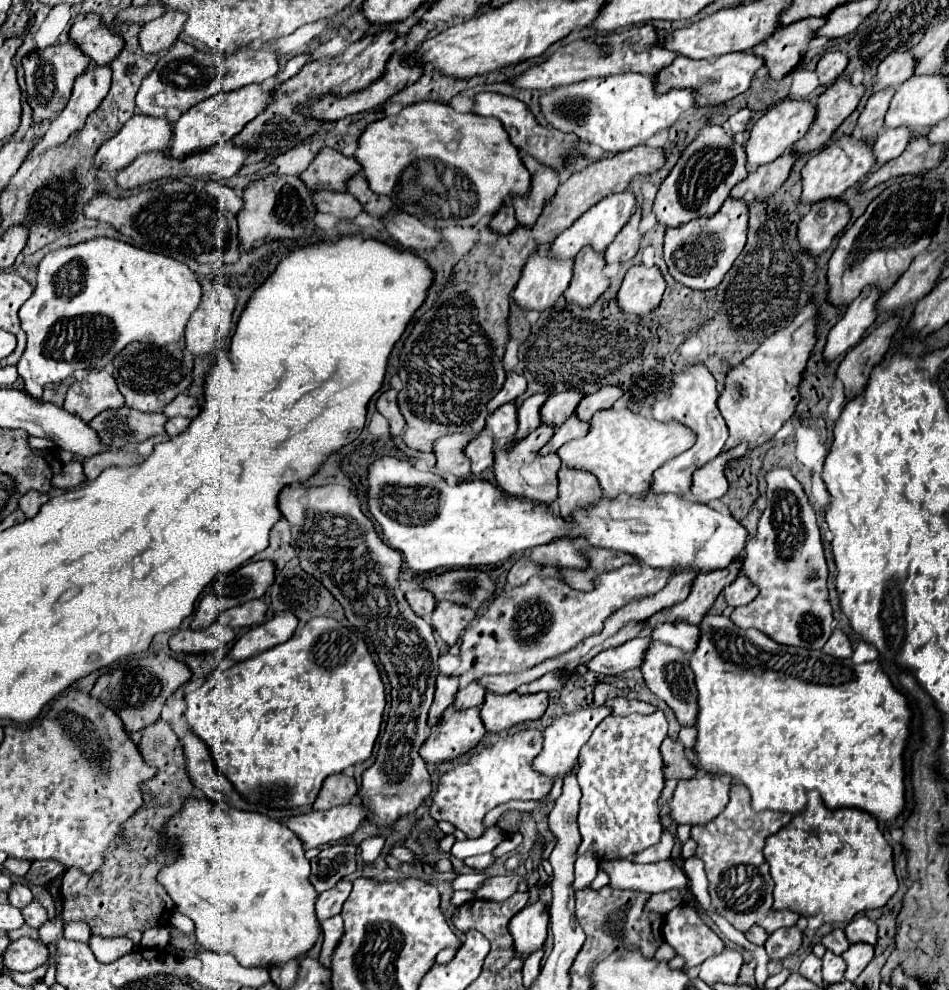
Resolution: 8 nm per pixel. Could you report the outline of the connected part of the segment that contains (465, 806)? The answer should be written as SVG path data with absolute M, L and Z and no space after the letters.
M526 730L512 738L502 738L480 754L474 754L466 764L460 764L440 776L440 786L432 796L430 816L434 820L448 820L456 824L456 828L466 832L468 838L482 836L482 818L492 808L510 800L540 800L550 792L552 780L546 780L546 776L538 776L530 768L532 758L540 750L542 732Z

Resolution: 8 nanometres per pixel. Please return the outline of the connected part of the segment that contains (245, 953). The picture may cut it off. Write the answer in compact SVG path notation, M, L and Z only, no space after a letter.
M210 798L190 800L186 808L168 824L168 836L180 840L180 856L174 864L158 874L158 882L166 888L176 910L196 924L196 940L212 952L228 952L248 968L278 968L288 960L306 956L322 934L314 904L316 888L310 884L310 862L304 858L300 838L276 820L216 804Z

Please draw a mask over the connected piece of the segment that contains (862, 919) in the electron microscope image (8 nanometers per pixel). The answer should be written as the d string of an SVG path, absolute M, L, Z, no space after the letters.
M864 914L856 916L848 926L846 926L846 938L856 944L856 942L866 942L866 944L876 944L876 924L870 922Z

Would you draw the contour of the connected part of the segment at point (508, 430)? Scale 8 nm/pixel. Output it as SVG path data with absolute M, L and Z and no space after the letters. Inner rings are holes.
M510 402L510 404L504 404L500 406L496 412L492 412L486 420L486 432L492 434L494 438L494 450L502 448L508 444L508 440L512 440L514 436L514 428L516 428L516 404Z

